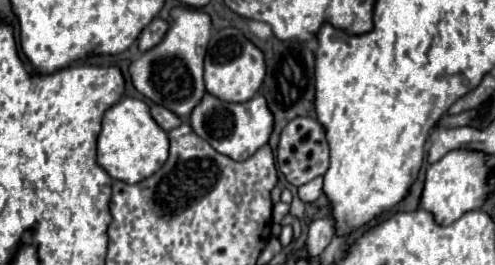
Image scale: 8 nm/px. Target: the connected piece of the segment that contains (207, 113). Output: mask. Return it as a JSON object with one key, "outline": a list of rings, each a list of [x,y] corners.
{"outline":[[[205,93],[203,101],[199,101],[199,105],[195,105],[195,109],[191,111],[189,125],[221,155],[227,155],[233,161],[245,161],[259,147],[267,145],[269,135],[273,131],[273,115],[267,109],[265,97],[261,93],[257,93],[253,99],[245,103],[227,103],[211,93]]]}

